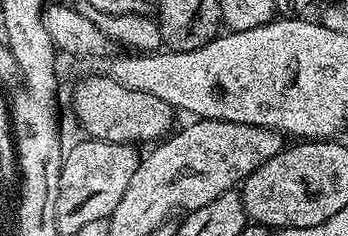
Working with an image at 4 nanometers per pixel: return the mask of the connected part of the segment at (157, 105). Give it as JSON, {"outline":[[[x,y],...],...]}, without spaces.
{"outline":[[[103,75],[84,77],[72,93],[72,109],[76,112],[76,121],[85,129],[89,138],[99,141],[112,141],[114,144],[124,142],[139,143],[148,141],[156,143],[169,136],[174,110],[162,99],[146,95],[146,91],[134,91],[114,83],[114,79]]]}

